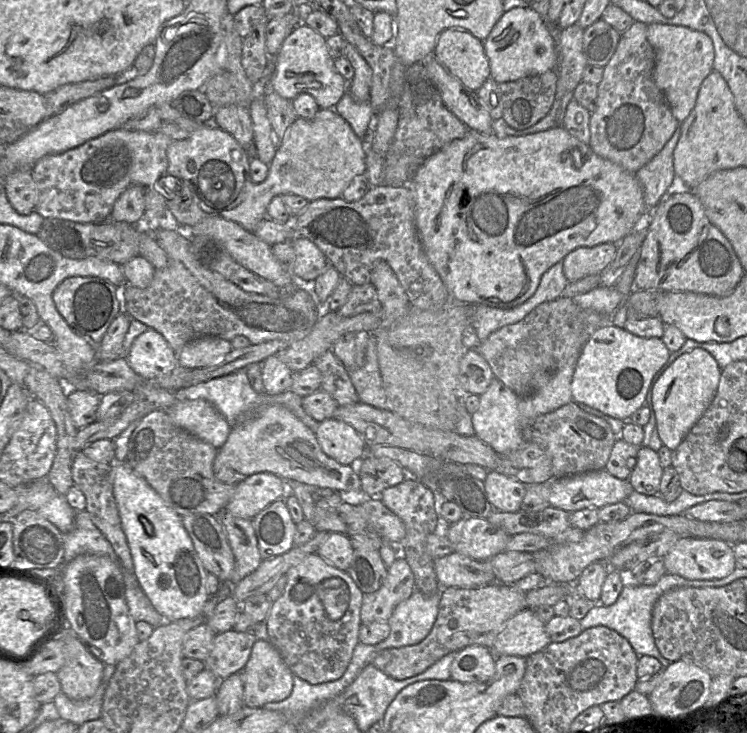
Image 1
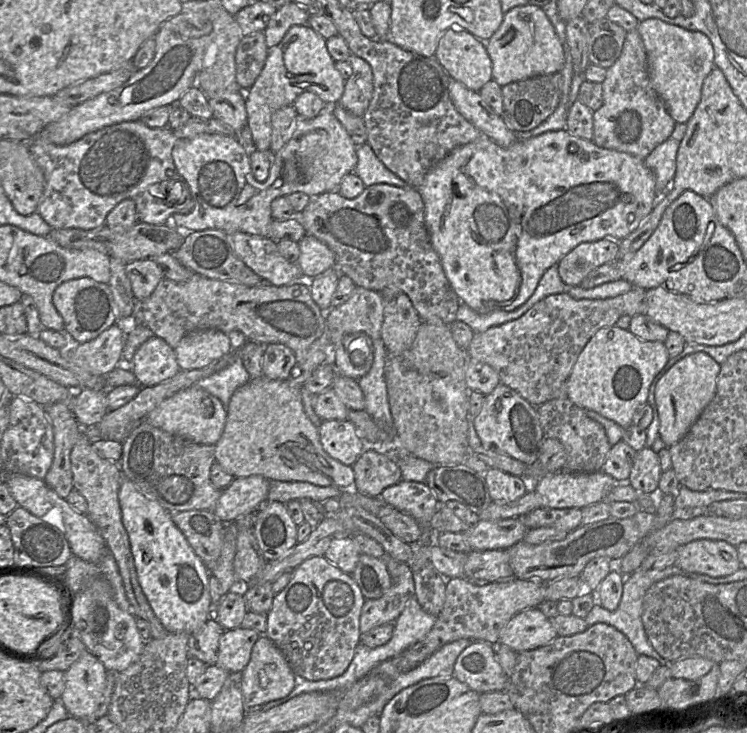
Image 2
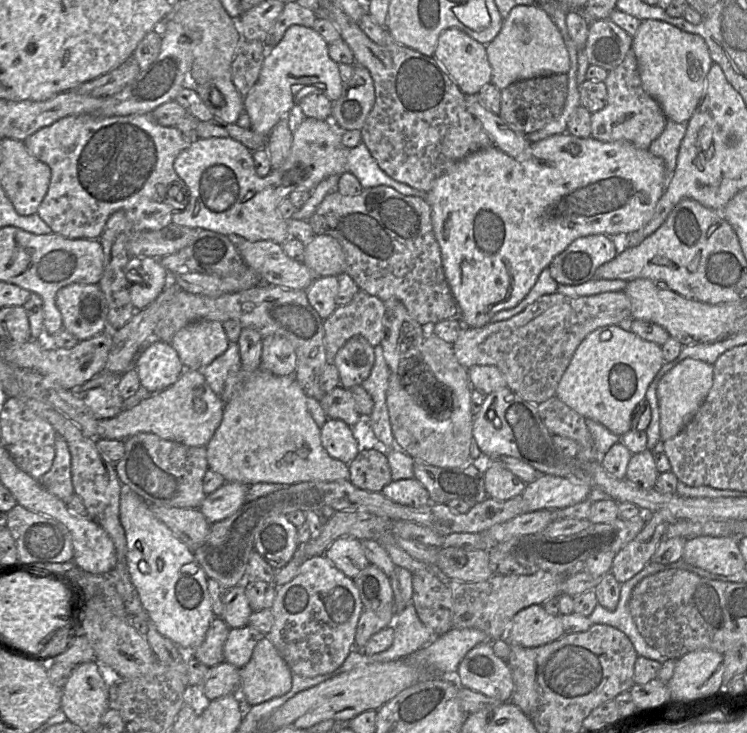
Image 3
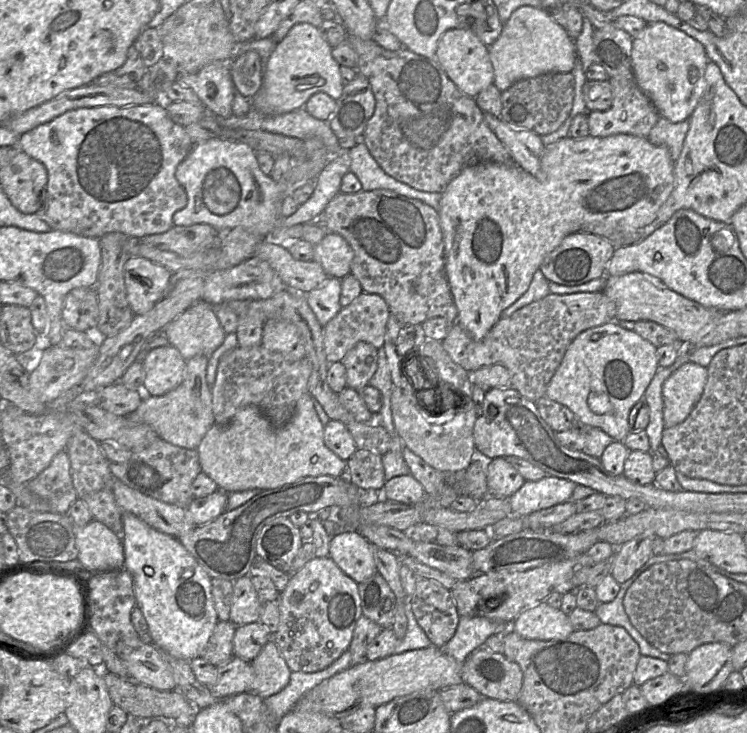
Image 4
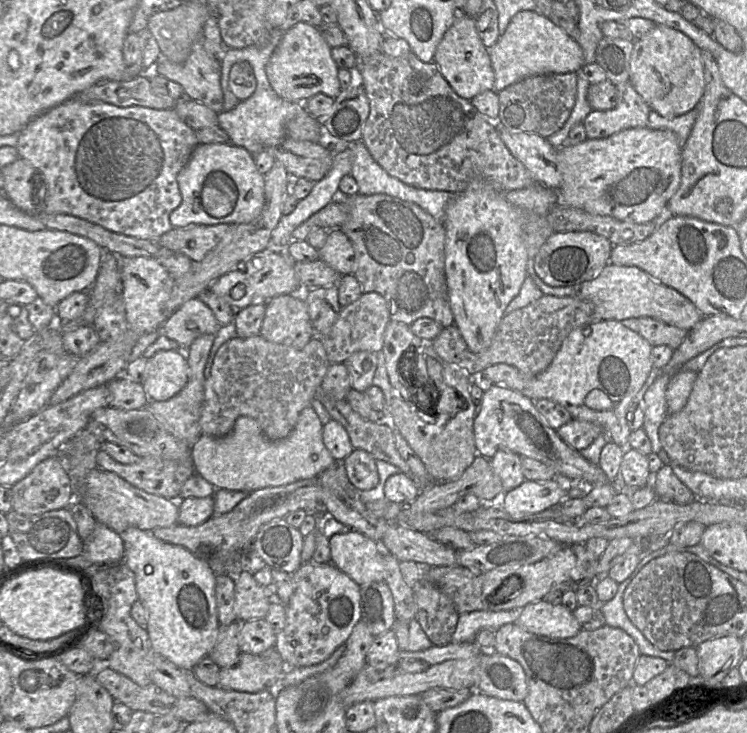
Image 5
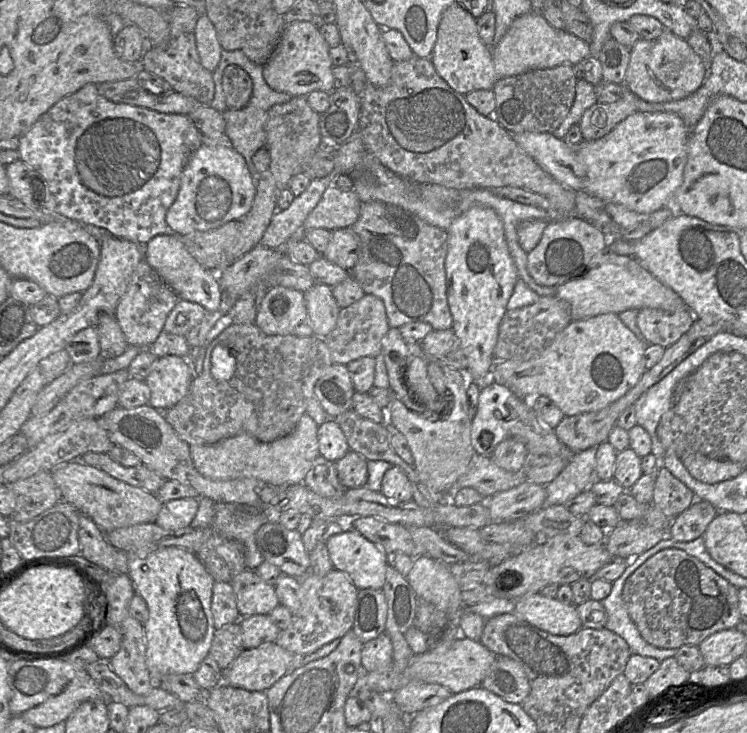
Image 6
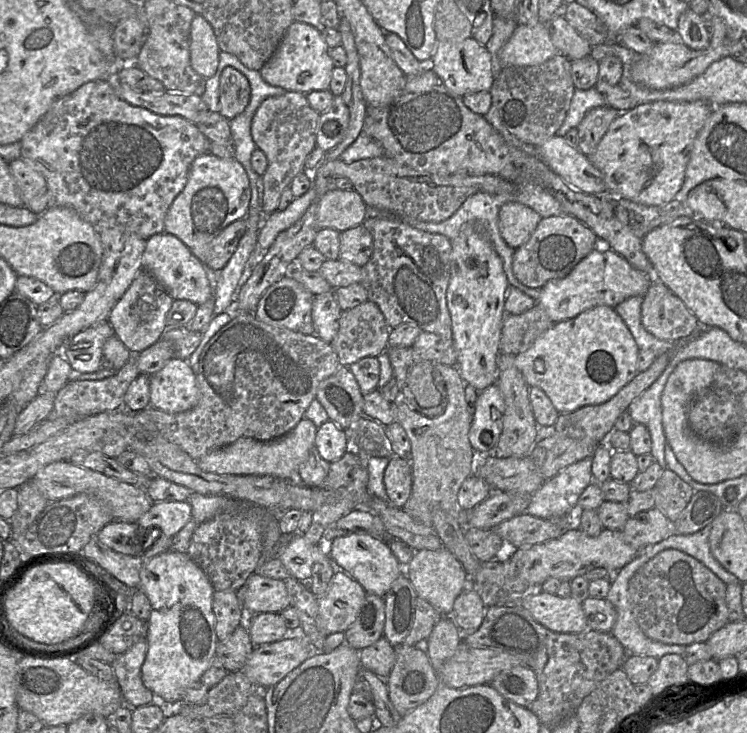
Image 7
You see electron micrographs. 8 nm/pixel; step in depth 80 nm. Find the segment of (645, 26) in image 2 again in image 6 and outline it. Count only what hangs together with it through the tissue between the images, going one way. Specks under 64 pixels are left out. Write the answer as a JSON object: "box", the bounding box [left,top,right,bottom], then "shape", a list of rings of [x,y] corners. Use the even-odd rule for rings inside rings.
{"box":[625,30,708,103],"shape":[[[665,30],[653,40],[639,39],[630,49],[625,86],[638,98],[653,103],[677,101],[694,93],[708,75],[708,67],[685,39]]]}

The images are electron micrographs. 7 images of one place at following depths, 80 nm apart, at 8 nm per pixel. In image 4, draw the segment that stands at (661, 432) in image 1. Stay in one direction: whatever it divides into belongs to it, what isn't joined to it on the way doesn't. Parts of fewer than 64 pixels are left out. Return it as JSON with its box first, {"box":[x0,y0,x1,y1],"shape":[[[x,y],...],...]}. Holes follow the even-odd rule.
{"box":[664,362,707,427],"shape":[[[687,362],[664,381],[664,427],[680,424],[689,416],[703,393],[707,374],[707,367]]]}

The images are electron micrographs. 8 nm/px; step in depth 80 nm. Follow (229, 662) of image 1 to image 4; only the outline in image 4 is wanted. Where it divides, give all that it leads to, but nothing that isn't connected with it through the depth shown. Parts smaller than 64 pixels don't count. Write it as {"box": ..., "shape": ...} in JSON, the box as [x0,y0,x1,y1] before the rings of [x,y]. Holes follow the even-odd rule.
{"box":[233,621,273,663],"shape":[[[259,621],[237,626],[233,637],[234,657],[251,663],[271,639],[273,634]]]}

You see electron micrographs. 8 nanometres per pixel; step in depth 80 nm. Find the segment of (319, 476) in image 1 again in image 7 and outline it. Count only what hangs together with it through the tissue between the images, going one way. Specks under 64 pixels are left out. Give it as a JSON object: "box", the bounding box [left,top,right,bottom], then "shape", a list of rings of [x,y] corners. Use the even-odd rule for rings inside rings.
{"box":[196,417,317,480],"shape":[[[303,417],[291,431],[281,437],[270,441],[241,437],[233,443],[208,452],[196,462],[204,472],[218,475],[259,475],[286,480],[297,479],[299,467],[315,447],[316,432],[317,427],[314,423]]]}

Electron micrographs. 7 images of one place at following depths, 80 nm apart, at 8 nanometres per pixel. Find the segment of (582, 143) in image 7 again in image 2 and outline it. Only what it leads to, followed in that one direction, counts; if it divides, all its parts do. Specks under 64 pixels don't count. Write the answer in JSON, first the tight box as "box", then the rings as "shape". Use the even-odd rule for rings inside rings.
{"box":[593,28,676,160],"shape":[[[637,28],[627,31],[620,56],[606,69],[603,105],[593,112],[593,139],[599,147],[628,153],[644,160],[672,134],[676,122],[651,86],[647,54]]]}

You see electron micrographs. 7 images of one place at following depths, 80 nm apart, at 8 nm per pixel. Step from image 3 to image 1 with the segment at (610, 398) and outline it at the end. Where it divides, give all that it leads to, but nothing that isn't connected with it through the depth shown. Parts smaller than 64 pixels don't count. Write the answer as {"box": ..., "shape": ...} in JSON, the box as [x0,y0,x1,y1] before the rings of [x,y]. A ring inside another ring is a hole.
{"box":[571,324,671,421],"shape":[[[606,324],[584,345],[571,382],[573,401],[584,403],[611,417],[628,421],[646,403],[654,375],[666,364],[671,352],[661,338],[644,338],[623,327]]]}

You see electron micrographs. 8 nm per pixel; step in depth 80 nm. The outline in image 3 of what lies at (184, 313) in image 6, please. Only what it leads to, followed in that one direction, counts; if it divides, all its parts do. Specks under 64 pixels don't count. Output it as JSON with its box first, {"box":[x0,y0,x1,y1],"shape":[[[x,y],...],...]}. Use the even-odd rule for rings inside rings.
{"box":[170,320,228,370],"shape":[[[198,320],[181,328],[172,338],[170,345],[176,350],[185,369],[201,370],[228,348],[228,340],[223,325],[219,321]]]}

